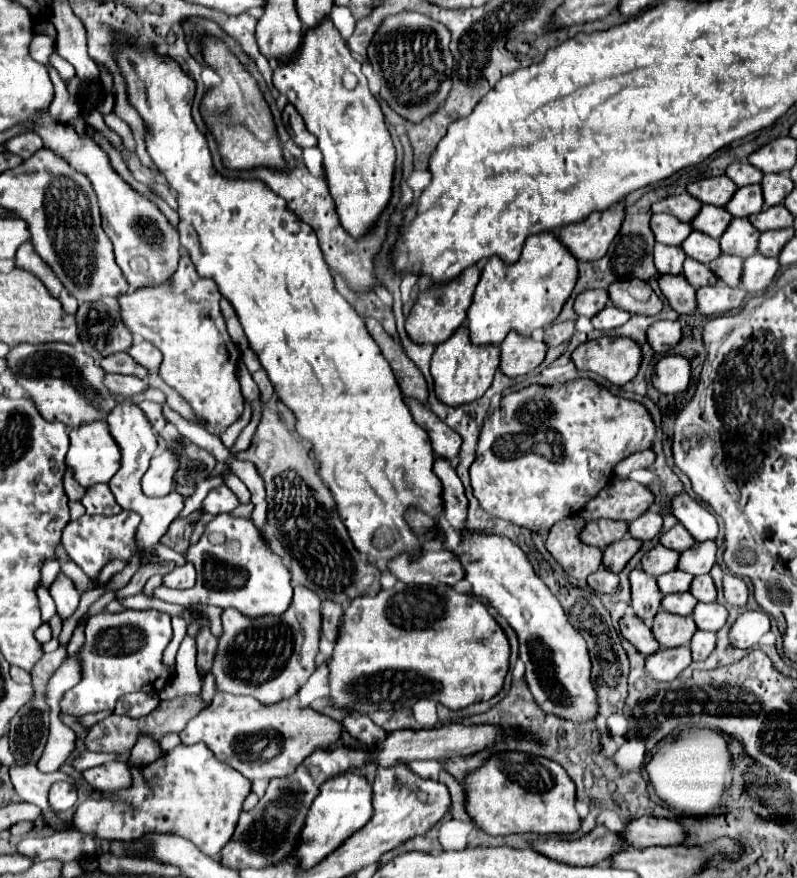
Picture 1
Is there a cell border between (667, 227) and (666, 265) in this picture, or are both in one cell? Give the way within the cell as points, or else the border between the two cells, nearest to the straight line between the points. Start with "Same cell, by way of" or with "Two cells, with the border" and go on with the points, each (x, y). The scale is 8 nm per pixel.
Two cells, with the border (656, 243), (681, 247)

